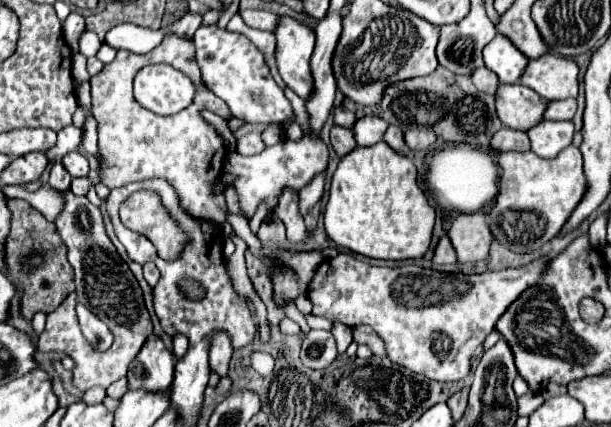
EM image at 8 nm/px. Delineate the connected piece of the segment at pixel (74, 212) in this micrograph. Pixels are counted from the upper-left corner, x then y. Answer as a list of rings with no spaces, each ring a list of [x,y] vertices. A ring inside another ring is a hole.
[[[70,190],[64,192],[64,208],[54,220],[62,242],[68,248],[68,262],[74,268],[76,294],[68,294],[64,302],[48,314],[46,328],[38,338],[40,352],[65,352],[75,362],[72,368],[72,382],[78,390],[86,392],[94,386],[108,388],[118,378],[124,378],[130,362],[138,356],[144,342],[152,334],[152,320],[144,306],[142,288],[130,272],[128,264],[118,256],[114,244],[106,236],[102,210],[94,206],[86,196],[74,196]],[[76,296],[78,304],[88,306],[102,322],[112,330],[114,344],[108,352],[92,350],[78,328],[76,316]]]

